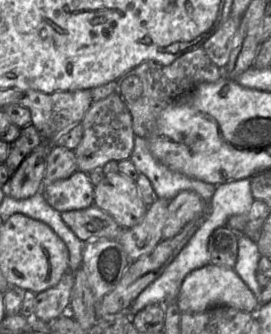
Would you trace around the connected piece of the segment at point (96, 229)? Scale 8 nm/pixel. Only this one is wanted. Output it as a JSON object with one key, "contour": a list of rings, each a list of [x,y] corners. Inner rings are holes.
{"contour":[[[94,205],[82,210],[61,212],[61,218],[83,243],[99,238],[116,239],[124,229]]]}

